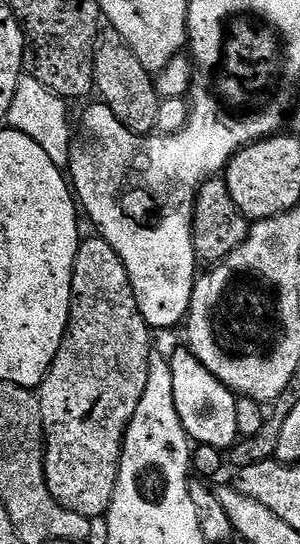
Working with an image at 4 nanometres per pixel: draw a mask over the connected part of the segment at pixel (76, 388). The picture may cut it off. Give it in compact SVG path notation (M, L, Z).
M102 238L95 240L84 239L79 245L79 253L75 259L75 269L71 279L71 316L67 320L67 332L61 342L61 350L57 350L57 358L53 366L45 374L43 383L37 389L37 395L41 402L41 418L43 419L43 461L45 462L45 478L49 486L49 492L61 506L73 510L73 514L90 516L92 518L106 517L109 506L113 502L113 494L117 486L119 477L119 463L123 453L123 439L127 433L127 428L131 424L133 414L137 414L137 406L141 406L141 398L149 386L149 374L151 373L151 362L153 353L151 353L152 329L147 327L145 318L137 306L135 291L131 285L129 274L113 246L105 242Z

